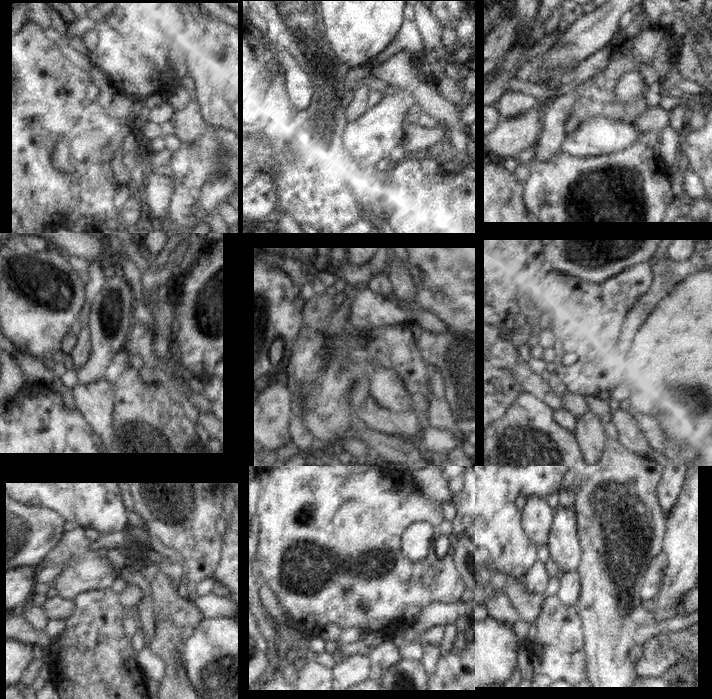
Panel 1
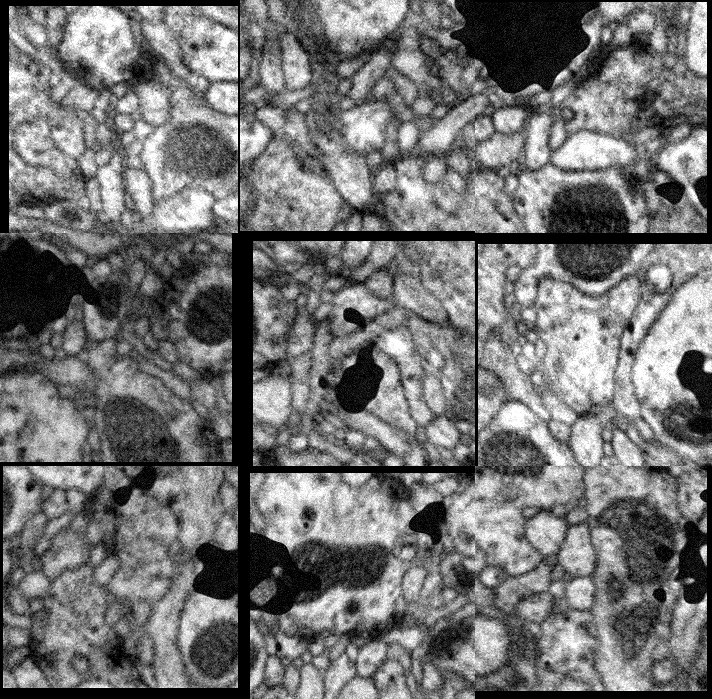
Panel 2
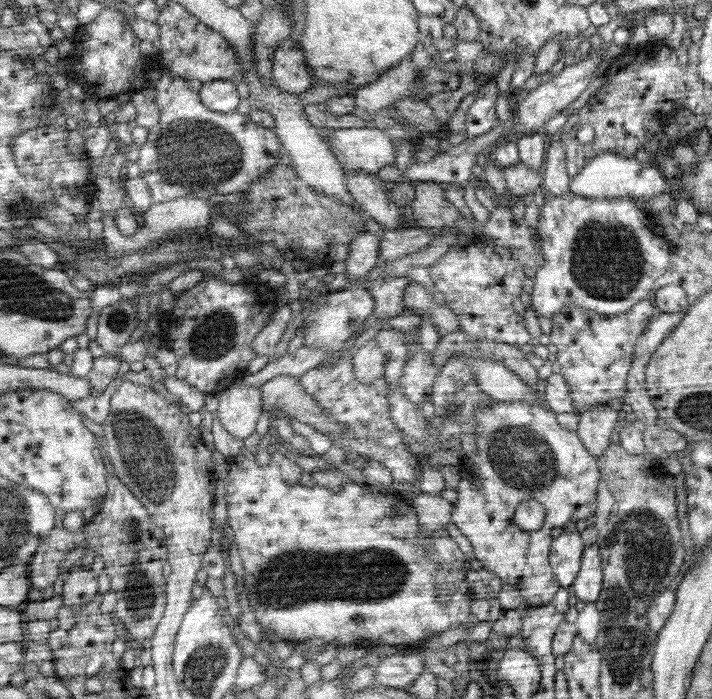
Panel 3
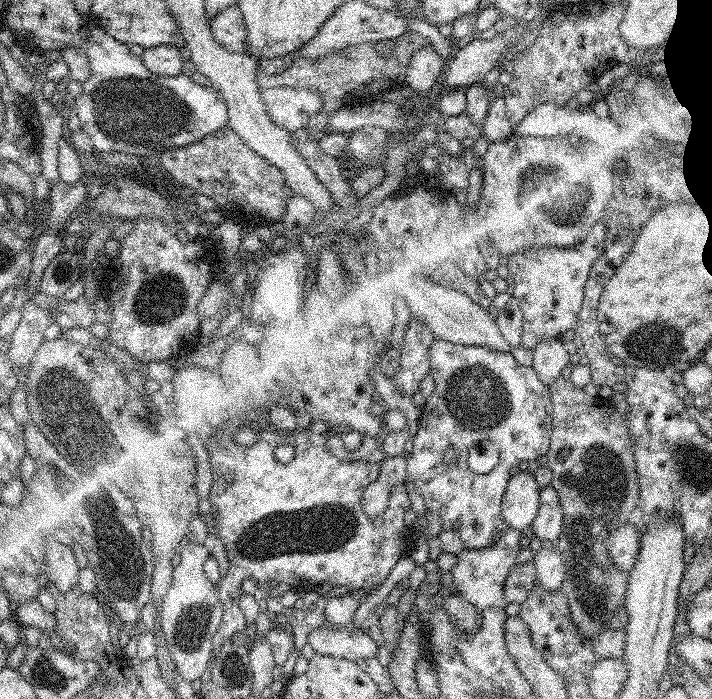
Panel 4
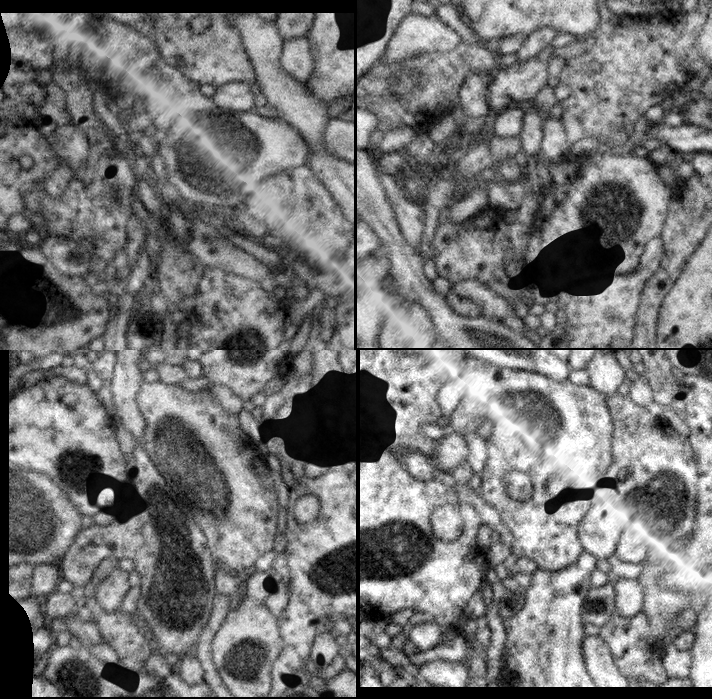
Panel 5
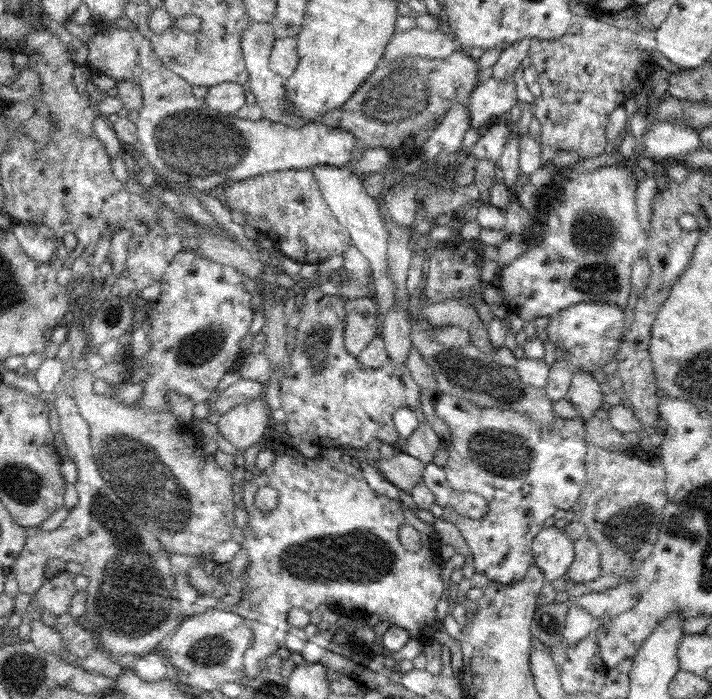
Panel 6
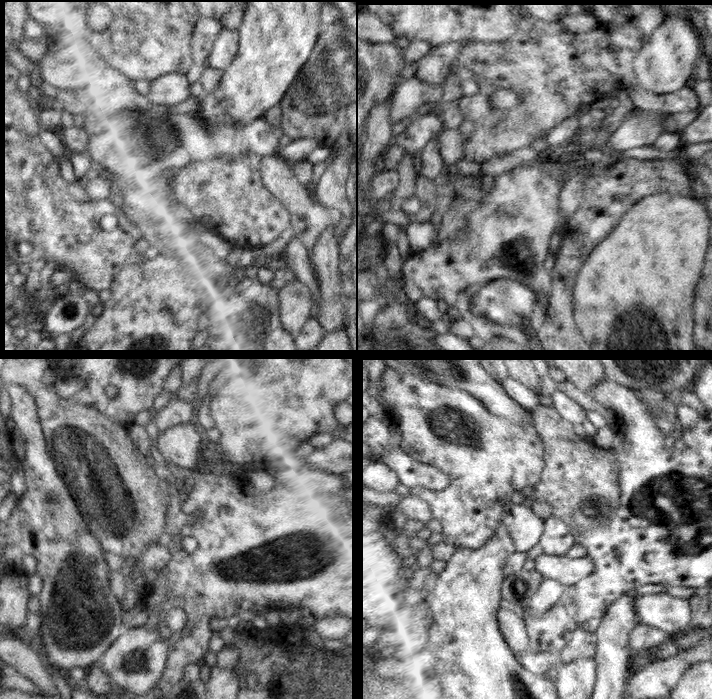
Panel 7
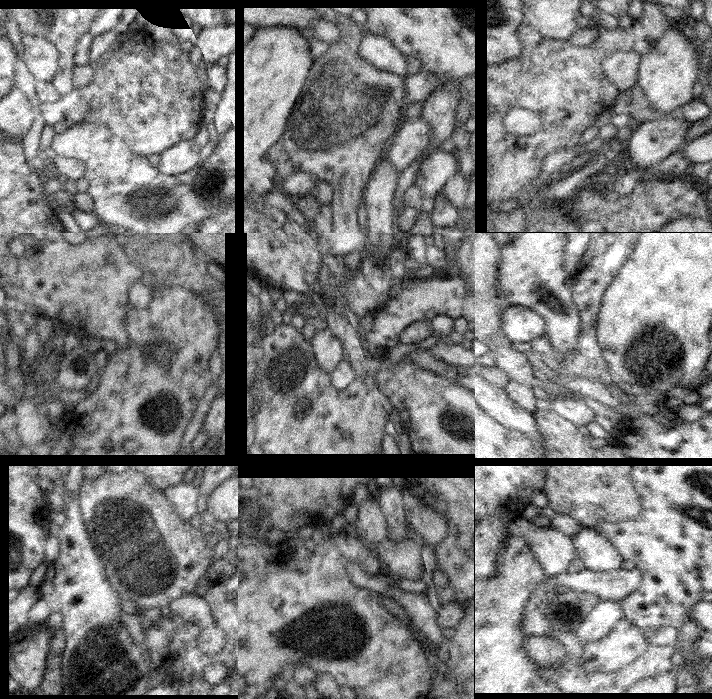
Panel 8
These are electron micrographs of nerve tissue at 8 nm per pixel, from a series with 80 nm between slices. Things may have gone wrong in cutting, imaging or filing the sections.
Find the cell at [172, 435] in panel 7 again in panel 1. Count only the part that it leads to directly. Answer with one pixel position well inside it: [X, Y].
[267, 418]

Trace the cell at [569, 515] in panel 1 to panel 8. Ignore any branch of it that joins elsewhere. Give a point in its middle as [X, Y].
[600, 555]

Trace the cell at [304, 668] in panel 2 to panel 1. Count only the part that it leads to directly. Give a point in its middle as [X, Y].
[314, 685]

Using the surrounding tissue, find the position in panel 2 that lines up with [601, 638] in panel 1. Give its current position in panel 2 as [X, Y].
[622, 639]

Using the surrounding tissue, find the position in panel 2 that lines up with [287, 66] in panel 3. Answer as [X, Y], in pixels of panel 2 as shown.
[294, 57]

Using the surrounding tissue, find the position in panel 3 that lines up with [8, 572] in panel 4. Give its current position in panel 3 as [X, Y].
[27, 602]

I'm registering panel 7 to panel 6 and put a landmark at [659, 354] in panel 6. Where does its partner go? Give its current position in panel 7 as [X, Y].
[583, 328]

